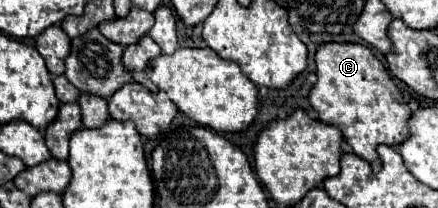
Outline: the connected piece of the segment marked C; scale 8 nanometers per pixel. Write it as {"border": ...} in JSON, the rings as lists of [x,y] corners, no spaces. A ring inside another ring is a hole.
{"border":[[[325,42],[315,52],[317,82],[309,90],[309,104],[319,114],[319,120],[331,124],[343,132],[343,138],[353,152],[373,164],[379,170],[377,144],[397,146],[407,138],[407,120],[411,116],[409,106],[393,82],[389,70],[373,56],[373,52],[355,42]]]}

